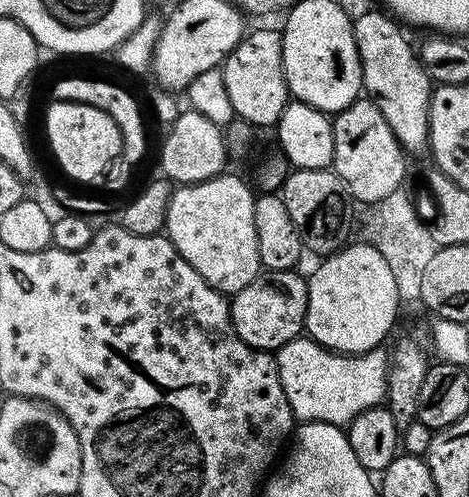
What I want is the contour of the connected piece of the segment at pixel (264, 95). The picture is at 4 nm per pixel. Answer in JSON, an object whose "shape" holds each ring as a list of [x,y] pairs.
{"shape":[[[262,27],[259,31],[251,30],[232,49],[232,53],[222,64],[222,82],[227,90],[232,109],[239,120],[249,123],[254,129],[259,127],[273,128],[278,118],[284,113],[290,90],[286,87],[284,77],[284,45],[282,32],[270,27]]]}

